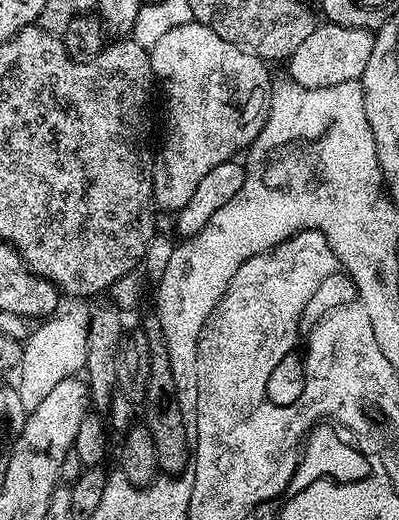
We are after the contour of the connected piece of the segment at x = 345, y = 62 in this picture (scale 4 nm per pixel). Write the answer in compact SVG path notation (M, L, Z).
M322 22L288 59L288 78L300 87L330 87L343 85L343 81L360 80L363 69L367 69L367 61L371 61L374 38L374 32L367 27Z

